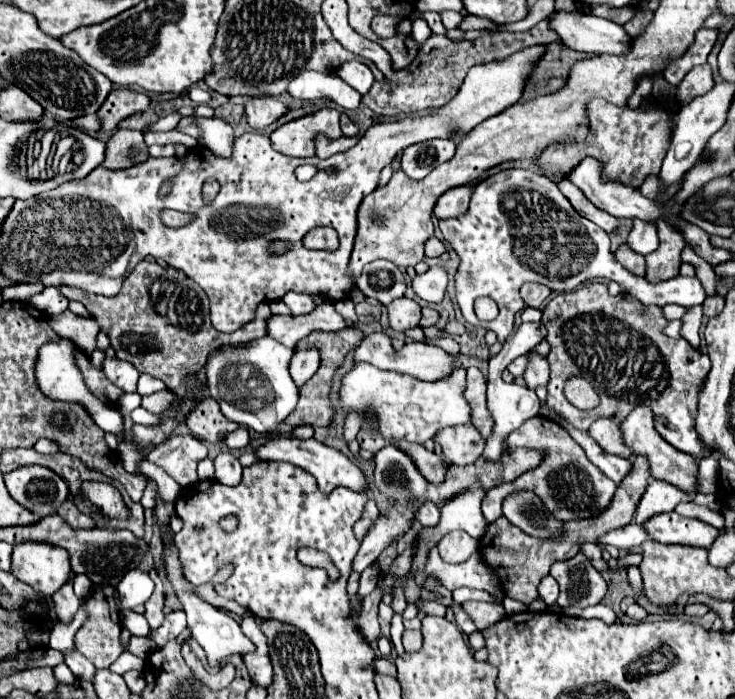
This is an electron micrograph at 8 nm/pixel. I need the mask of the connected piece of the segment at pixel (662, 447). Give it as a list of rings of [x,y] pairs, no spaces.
[[[635,407],[621,423],[621,427],[623,427],[625,443],[629,443],[629,447],[633,449],[633,455],[645,455],[649,459],[655,479],[665,479],[677,487],[683,487],[683,491],[687,493],[697,493],[697,473],[699,473],[697,459],[689,455],[681,455],[681,451],[677,451],[675,447],[669,447],[669,443],[661,439],[661,435],[653,425],[653,413],[649,407]]]

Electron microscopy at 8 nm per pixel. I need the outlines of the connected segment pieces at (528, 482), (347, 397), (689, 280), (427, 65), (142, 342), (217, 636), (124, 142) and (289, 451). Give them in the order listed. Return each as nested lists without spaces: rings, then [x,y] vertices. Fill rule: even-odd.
[[[533,417],[527,419],[517,431],[513,431],[507,437],[507,447],[533,447],[533,449],[545,449],[545,459],[539,467],[533,471],[527,471],[525,475],[517,477],[513,483],[503,483],[501,487],[495,487],[489,491],[483,499],[483,515],[487,523],[493,523],[497,517],[501,517],[501,503],[511,491],[533,491],[541,497],[545,507],[557,515],[561,521],[573,521],[573,519],[585,519],[599,515],[613,499],[613,491],[617,489],[617,483],[601,475],[593,463],[589,463],[585,451],[569,437],[569,433],[559,427],[557,423],[545,419],[545,417]]]
[[[355,363],[355,367],[343,379],[341,401],[347,411],[373,409],[387,443],[395,439],[425,443],[427,439],[433,439],[443,427],[471,423],[471,407],[465,399],[465,371],[463,379],[449,377],[445,381],[429,383],[417,377],[401,375],[397,371],[383,371],[369,363]]]
[[[509,169],[501,171],[481,183],[475,185],[475,193],[469,205],[469,211],[461,217],[455,219],[443,219],[439,221],[439,227],[443,231],[445,241],[457,251],[461,263],[455,275],[455,287],[457,287],[457,303],[461,307],[461,313],[467,323],[479,325],[485,329],[491,329],[497,333],[499,341],[505,341],[513,333],[513,317],[515,313],[521,311],[524,305],[519,287],[525,281],[537,281],[541,285],[547,285],[551,291],[573,291],[585,281],[591,279],[609,279],[617,281],[621,289],[629,295],[635,295],[643,305],[667,305],[667,303],[677,303],[683,307],[693,307],[701,305],[705,301],[705,289],[697,277],[673,277],[669,281],[661,283],[649,283],[645,277],[631,275],[629,271],[623,269],[623,265],[615,259],[615,255],[609,249],[609,235],[601,231],[595,223],[589,223],[587,219],[581,219],[577,211],[573,211],[571,203],[565,199],[565,195],[559,191],[559,187],[545,175],[539,175],[531,169]],[[477,297],[491,297],[497,307],[499,315],[493,321],[479,321],[475,311],[473,311],[473,301]]]
[[[543,19],[541,23],[537,23],[533,29],[525,31],[525,33],[495,33],[495,35],[485,33],[483,37],[479,37],[475,41],[465,41],[465,43],[453,43],[445,37],[439,37],[433,43],[435,55],[421,51],[417,55],[417,59],[427,59],[427,61],[413,61],[407,69],[389,75],[387,83],[373,83],[373,89],[363,97],[363,105],[367,105],[369,109],[373,109],[375,113],[385,115],[385,117],[401,115],[401,113],[415,113],[415,111],[423,111],[429,107],[443,107],[457,95],[467,71],[473,65],[489,63],[495,59],[505,59],[511,53],[521,51],[525,47],[531,47],[537,43],[549,45],[553,41],[557,41],[557,35],[553,35],[553,31],[549,31],[549,19]]]
[[[141,261],[137,263],[137,267],[125,277],[123,289],[115,299],[105,299],[101,295],[89,295],[89,301],[79,295],[77,297],[81,303],[87,303],[87,309],[91,313],[91,317],[99,323],[101,329],[105,329],[109,333],[111,345],[117,351],[117,357],[123,361],[129,361],[131,365],[135,365],[135,369],[139,373],[149,373],[157,379],[161,379],[169,391],[173,391],[175,395],[189,395],[187,389],[187,377],[193,377],[195,373],[199,373],[205,365],[205,359],[209,357],[209,353],[225,343],[239,343],[239,341],[249,341],[249,339],[257,339],[267,335],[267,319],[273,315],[269,311],[269,305],[261,303],[257,317],[247,323],[245,327],[237,329],[235,333],[219,333],[215,329],[215,339],[213,339],[213,325],[209,319],[209,299],[207,293],[193,281],[189,279],[183,271],[173,269],[169,265],[161,267],[159,263],[147,263]]]
[[[155,493],[155,517],[157,517],[157,527],[159,527],[159,531],[161,531],[161,541],[163,541],[161,559],[163,559],[163,565],[165,565],[165,575],[169,577],[169,581],[171,581],[171,585],[173,585],[173,591],[175,591],[175,595],[179,597],[179,601],[181,601],[181,605],[183,605],[183,611],[187,613],[187,625],[189,625],[189,629],[191,629],[191,635],[193,635],[193,637],[199,641],[199,645],[205,649],[207,659],[209,659],[209,665],[211,665],[211,667],[217,667],[217,665],[223,663],[223,659],[227,659],[227,657],[233,655],[233,653],[243,655],[243,653],[247,653],[247,651],[253,651],[253,643],[249,643],[249,639],[245,639],[245,635],[241,633],[239,625],[231,619],[229,613],[225,613],[225,611],[221,611],[221,609],[209,605],[209,603],[207,603],[205,599],[201,599],[201,597],[193,591],[193,587],[185,581],[185,577],[183,577],[183,565],[181,565],[181,561],[179,561],[179,551],[177,551],[177,547],[175,547],[175,541],[173,541],[173,537],[167,537],[167,527],[169,527],[169,521],[171,521],[173,513],[175,513],[175,505],[173,505],[173,503],[165,503],[165,501],[159,497],[159,493]]]
[[[117,129],[111,139],[107,141],[107,153],[103,167],[107,169],[127,169],[135,163],[145,161],[147,145],[143,141],[141,131],[129,131],[129,129]]]
[[[273,437],[263,447],[257,449],[257,455],[263,461],[287,461],[287,463],[293,463],[293,465],[305,469],[307,473],[311,473],[317,479],[323,493],[329,493],[335,487],[347,487],[347,489],[357,491],[357,493],[367,491],[367,479],[365,479],[363,471],[353,461],[349,461],[341,451],[337,451],[333,447],[327,447],[327,445],[323,445],[323,443],[315,441],[315,439]]]

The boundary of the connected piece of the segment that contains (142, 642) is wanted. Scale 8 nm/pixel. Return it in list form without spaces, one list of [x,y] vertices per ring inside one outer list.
[[[132,636],[127,650],[134,655],[146,660],[154,648],[152,643],[146,637]]]

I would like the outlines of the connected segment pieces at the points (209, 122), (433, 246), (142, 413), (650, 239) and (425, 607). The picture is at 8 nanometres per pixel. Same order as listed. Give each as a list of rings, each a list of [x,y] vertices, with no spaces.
[[[197,119],[201,129],[201,145],[211,149],[217,157],[231,157],[231,145],[235,139],[233,127],[225,119]]]
[[[437,237],[431,239],[431,241],[425,245],[425,255],[427,255],[427,257],[441,257],[445,251],[447,251],[445,243],[441,243]]]
[[[139,407],[137,411],[133,411],[133,413],[131,413],[131,419],[133,419],[135,423],[139,423],[139,425],[147,425],[147,427],[155,427],[155,425],[161,423],[161,417],[157,417],[157,415],[145,411],[143,407]]]
[[[635,223],[633,231],[627,237],[627,247],[639,255],[649,255],[659,247],[657,229],[649,227],[649,223]]]
[[[417,599],[417,601],[415,601],[415,605],[417,605],[417,609],[419,609],[419,611],[423,611],[425,615],[445,617],[445,613],[447,613],[447,607],[445,607],[445,605],[441,605],[439,601],[421,601],[421,599]]]

